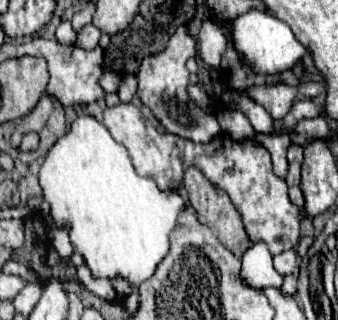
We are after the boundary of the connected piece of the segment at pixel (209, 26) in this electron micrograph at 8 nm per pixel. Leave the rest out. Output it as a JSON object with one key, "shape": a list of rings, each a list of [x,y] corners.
{"shape":[[[205,20],[199,30],[199,54],[205,64],[219,68],[219,62],[227,48],[227,36],[223,34],[221,26],[217,26],[213,20]]]}

